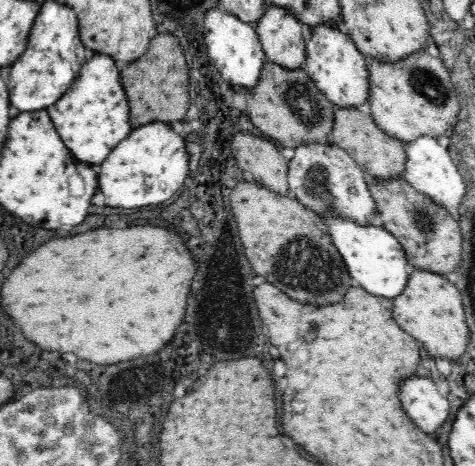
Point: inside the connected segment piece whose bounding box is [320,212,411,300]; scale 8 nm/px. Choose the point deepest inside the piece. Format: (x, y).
(375, 259)

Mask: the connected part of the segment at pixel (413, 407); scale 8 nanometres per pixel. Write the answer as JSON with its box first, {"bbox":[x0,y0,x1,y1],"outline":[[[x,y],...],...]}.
{"bbox":[400,377,450,434],"outline":[[[427,377],[410,378],[402,384],[400,398],[406,414],[426,434],[436,434],[450,414],[450,401],[436,389],[436,381]]]}

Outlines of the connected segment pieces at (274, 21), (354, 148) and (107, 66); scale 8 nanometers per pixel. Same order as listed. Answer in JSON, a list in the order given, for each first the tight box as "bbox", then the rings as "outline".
[{"bbox":[256,7,306,70],"outline":[[[271,7],[256,24],[267,62],[286,70],[300,70],[306,62],[306,42],[302,37],[302,23],[287,10]]]},{"bbox":[331,108,406,180],"outline":[[[336,108],[331,139],[333,145],[346,150],[365,172],[367,177],[377,180],[403,178],[406,171],[406,150],[404,142],[387,136],[375,120],[359,109]]]},{"bbox":[48,52,130,164],"outline":[[[94,52],[82,66],[76,82],[64,92],[64,96],[48,106],[48,114],[72,154],[84,162],[102,164],[110,150],[130,134],[130,106],[120,82],[120,70],[116,62],[102,52]]]}]

